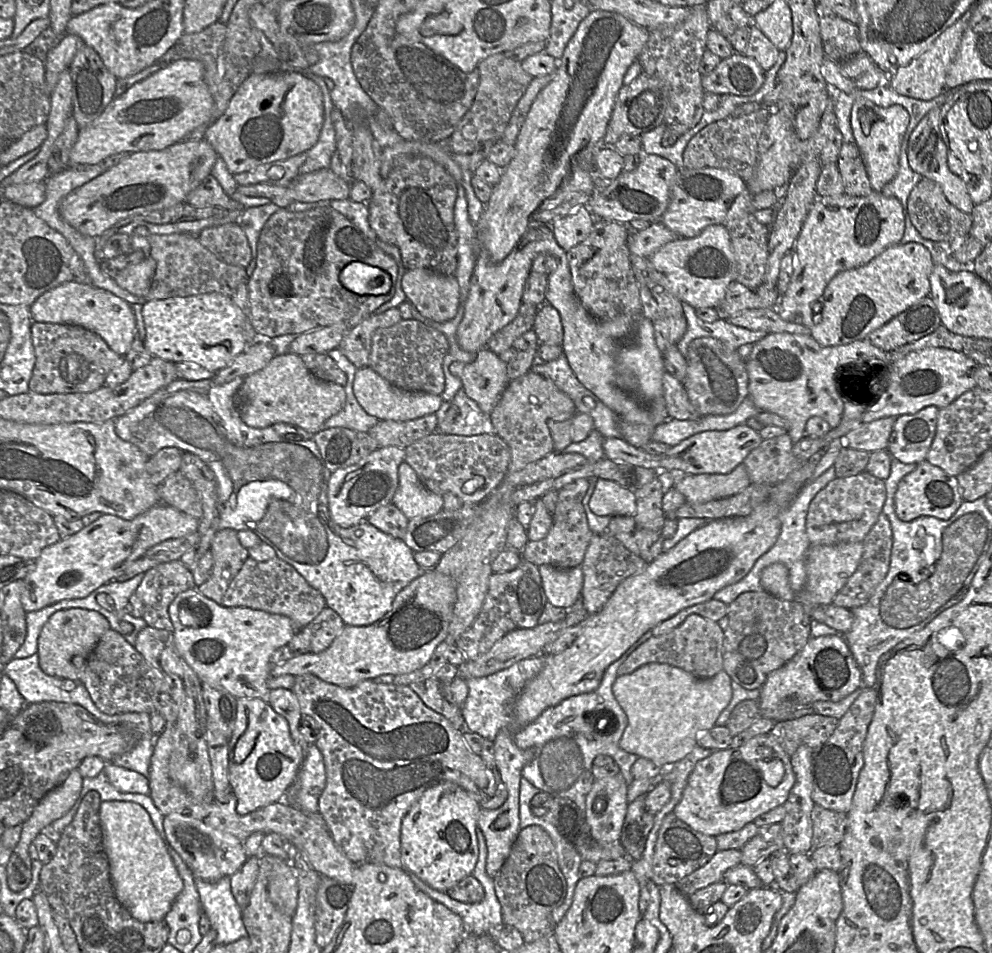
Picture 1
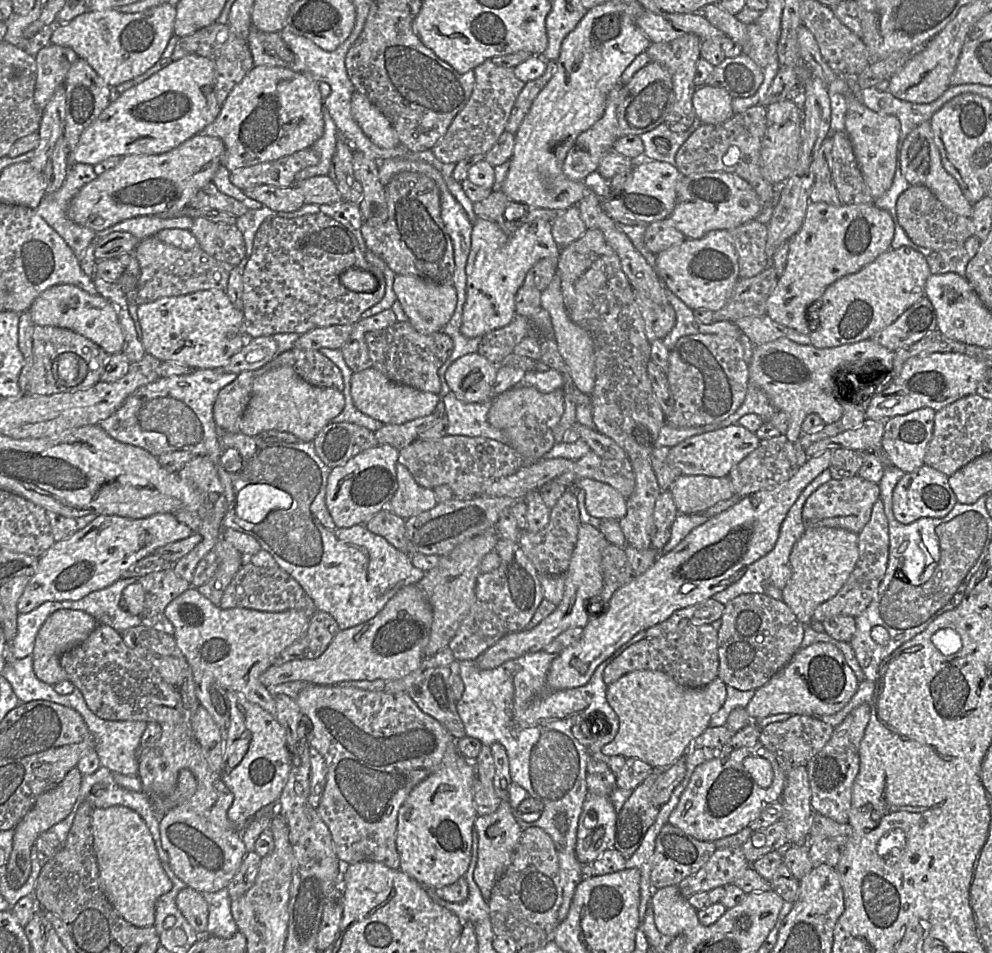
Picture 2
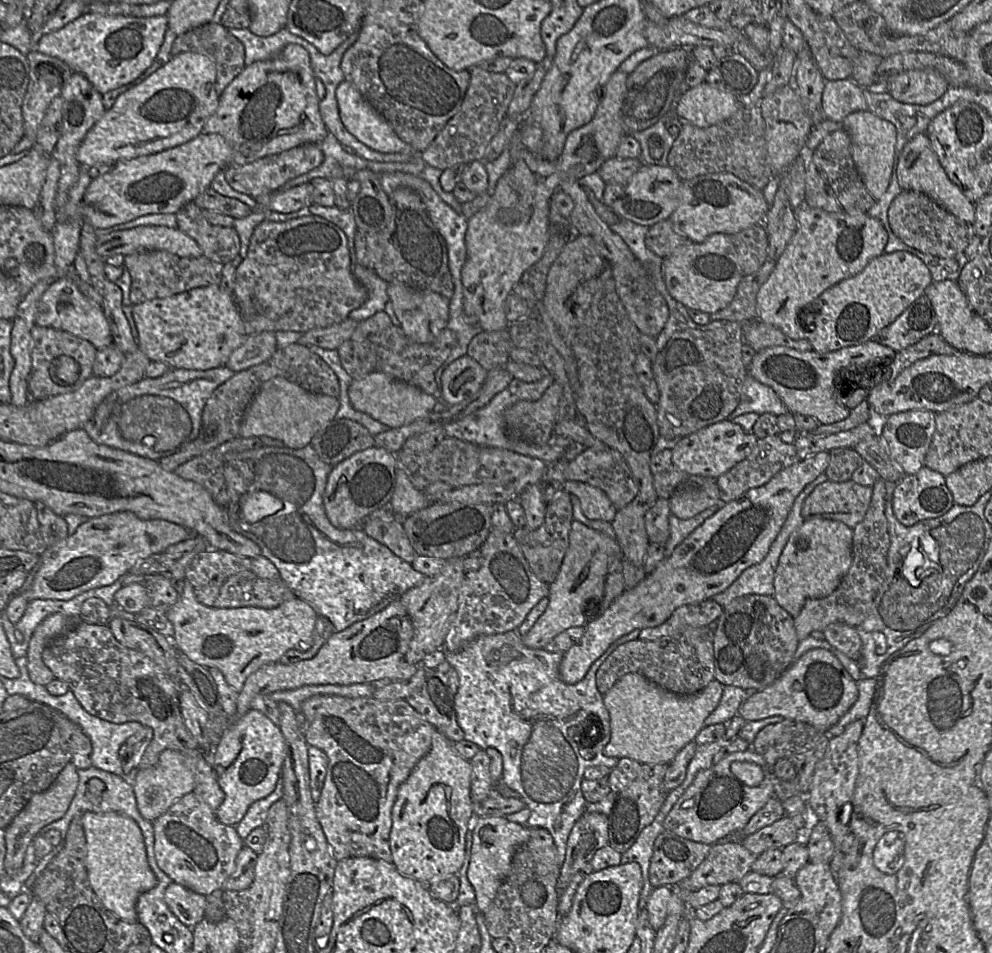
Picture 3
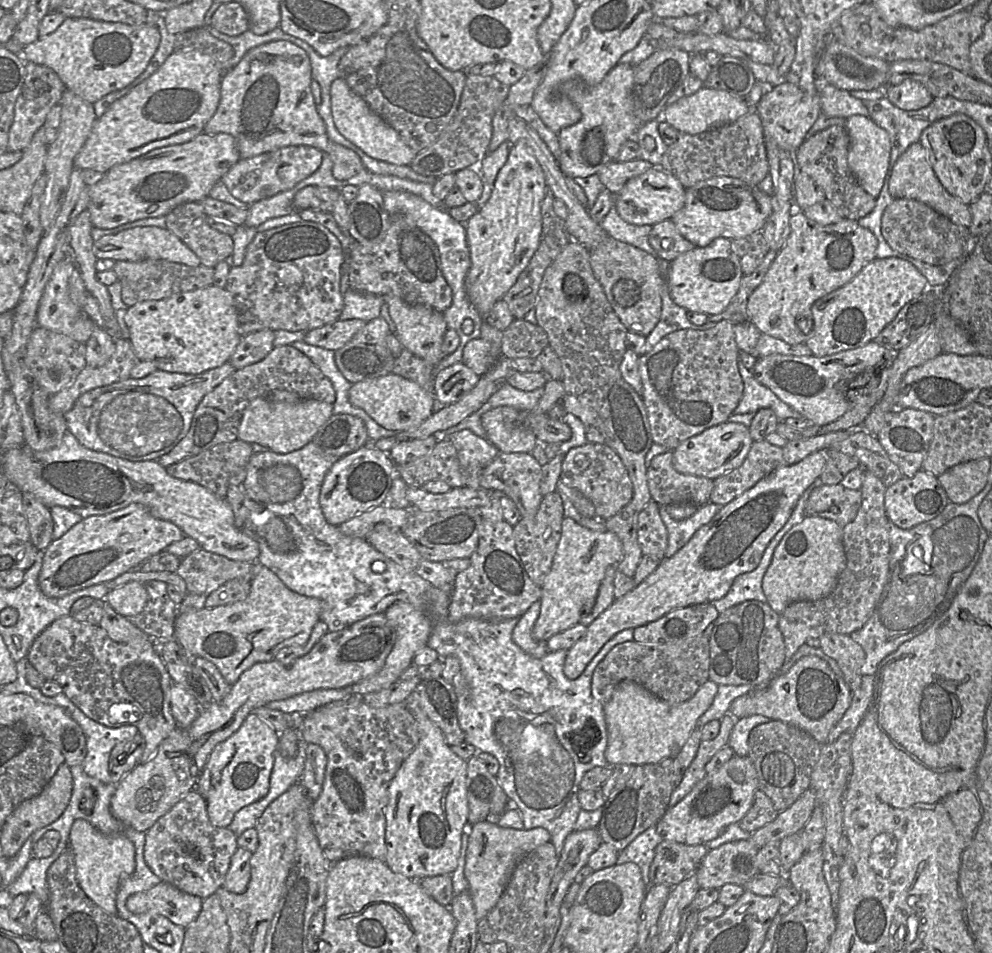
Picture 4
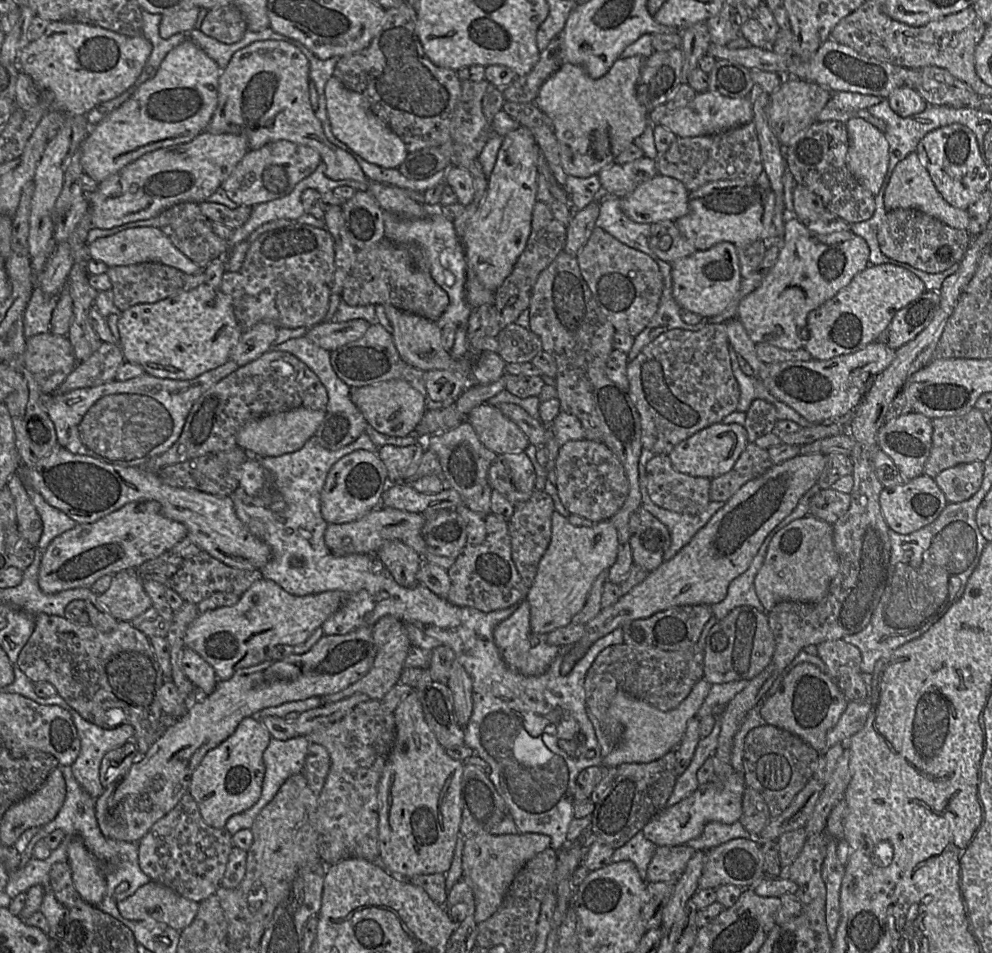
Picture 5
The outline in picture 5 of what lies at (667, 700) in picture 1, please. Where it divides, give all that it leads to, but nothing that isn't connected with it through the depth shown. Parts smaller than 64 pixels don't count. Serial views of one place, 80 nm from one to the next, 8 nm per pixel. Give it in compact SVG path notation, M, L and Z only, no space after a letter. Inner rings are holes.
M705 679L699 680L689 695L676 708L666 712L624 692L617 692L610 703L608 714L623 725L623 737L615 748L603 758L602 765L608 768L617 767L623 763L648 763L677 748L688 721L696 716L710 687L711 684Z

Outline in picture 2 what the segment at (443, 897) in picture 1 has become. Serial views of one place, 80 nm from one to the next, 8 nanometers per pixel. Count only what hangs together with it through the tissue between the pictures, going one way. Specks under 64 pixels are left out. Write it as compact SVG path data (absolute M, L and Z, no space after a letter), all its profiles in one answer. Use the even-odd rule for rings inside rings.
M470 860L469 867L463 876L465 878L467 884L468 884L468 897L465 901L463 901L463 902L445 901L444 899L440 898L435 893L434 889L425 887L428 895L436 903L447 908L449 911L451 911L453 914L455 914L459 918L459 920L462 923L462 927L463 927L463 923L471 922L471 923L475 924L477 921L479 921L481 919L489 918L489 905L488 905L488 902L483 899L479 887L477 886L477 884L474 881L473 872L474 872L475 866L474 866L474 868L470 868L471 861L472 860Z

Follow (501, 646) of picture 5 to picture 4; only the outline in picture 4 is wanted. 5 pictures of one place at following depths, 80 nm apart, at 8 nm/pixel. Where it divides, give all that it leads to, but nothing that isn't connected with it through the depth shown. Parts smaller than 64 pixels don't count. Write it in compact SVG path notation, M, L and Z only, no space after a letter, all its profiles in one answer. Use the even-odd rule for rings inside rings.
M540 602L533 603L528 610L518 618L512 632L512 639L523 651L533 657L541 658L549 651L545 642L537 641L532 635L532 629L540 614Z

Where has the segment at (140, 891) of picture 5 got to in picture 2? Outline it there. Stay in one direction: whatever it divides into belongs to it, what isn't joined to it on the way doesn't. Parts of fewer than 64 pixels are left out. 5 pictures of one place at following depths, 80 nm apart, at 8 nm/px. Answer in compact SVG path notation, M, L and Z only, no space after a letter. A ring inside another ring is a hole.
M186 887L177 894L175 902L194 931L207 935L208 905L202 893Z

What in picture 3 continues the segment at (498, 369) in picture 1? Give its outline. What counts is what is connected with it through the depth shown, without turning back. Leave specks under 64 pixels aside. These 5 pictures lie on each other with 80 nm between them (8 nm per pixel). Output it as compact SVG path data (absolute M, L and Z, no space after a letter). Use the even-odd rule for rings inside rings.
M468 355L452 362L441 377L441 398L449 405L459 404L481 389L488 371Z

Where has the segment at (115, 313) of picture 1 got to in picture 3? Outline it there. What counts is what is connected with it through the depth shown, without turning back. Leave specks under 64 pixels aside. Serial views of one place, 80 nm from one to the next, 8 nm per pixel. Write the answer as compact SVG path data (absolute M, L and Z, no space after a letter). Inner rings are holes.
M68 276L55 279L42 294L35 318L37 326L68 332L92 343L97 350L113 344L108 321L101 305L91 302Z

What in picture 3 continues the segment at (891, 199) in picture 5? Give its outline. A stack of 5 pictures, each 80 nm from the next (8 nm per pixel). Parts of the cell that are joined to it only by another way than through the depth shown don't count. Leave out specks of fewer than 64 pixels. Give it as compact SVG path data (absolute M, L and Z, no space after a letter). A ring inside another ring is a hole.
M920 133L904 146L896 169L897 180L903 191L921 192L960 220L973 224L975 219L974 203L961 192L947 176L936 153L933 151L926 133Z

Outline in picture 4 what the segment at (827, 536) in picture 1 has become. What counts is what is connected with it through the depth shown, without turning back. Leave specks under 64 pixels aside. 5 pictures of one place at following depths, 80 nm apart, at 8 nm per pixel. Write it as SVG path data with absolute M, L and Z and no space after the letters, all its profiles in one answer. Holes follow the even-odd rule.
M840 483L821 485L810 494L805 514L832 520L844 527L855 519L861 502L860 490L847 489Z

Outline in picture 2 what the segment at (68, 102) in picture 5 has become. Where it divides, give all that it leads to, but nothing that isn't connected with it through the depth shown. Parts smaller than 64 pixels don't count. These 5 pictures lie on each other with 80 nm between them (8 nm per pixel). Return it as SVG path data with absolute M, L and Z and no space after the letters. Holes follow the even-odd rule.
M168 3L133 14L122 13L117 9L88 12L77 16L66 25L57 26L51 35L50 44L71 48L108 86L114 87L142 75L156 64L174 35L175 16L175 6Z

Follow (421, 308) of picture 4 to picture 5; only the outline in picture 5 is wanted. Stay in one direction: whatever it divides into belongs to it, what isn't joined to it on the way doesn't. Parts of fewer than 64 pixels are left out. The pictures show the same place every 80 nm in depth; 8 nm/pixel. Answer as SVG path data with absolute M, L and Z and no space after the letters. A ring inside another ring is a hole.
M385 304L384 309L387 318L393 327L392 339L401 359L408 365L422 371L448 370L456 375L466 377L473 384L476 383L471 377L470 364L466 358L456 359L442 345L442 329L422 316L402 311L391 304Z

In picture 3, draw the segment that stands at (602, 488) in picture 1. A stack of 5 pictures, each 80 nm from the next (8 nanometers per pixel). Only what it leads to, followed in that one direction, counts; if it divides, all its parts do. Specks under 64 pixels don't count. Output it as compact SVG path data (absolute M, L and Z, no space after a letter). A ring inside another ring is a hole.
M565 481L563 490L579 498L586 518L608 522L615 518L617 509L601 489L580 481Z

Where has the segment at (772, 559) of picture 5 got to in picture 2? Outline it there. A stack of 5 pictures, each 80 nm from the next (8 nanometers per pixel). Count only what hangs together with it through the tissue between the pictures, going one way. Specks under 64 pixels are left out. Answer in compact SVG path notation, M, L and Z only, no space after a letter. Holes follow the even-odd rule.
M829 527L806 529L790 554L791 577L782 589L782 601L801 623L812 624L815 609L839 592L853 571L858 557L856 533Z

